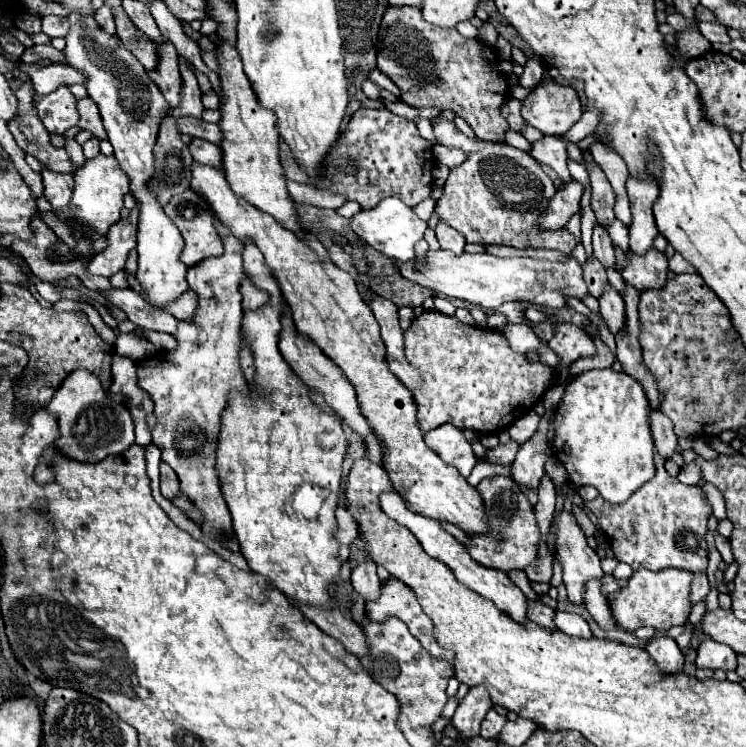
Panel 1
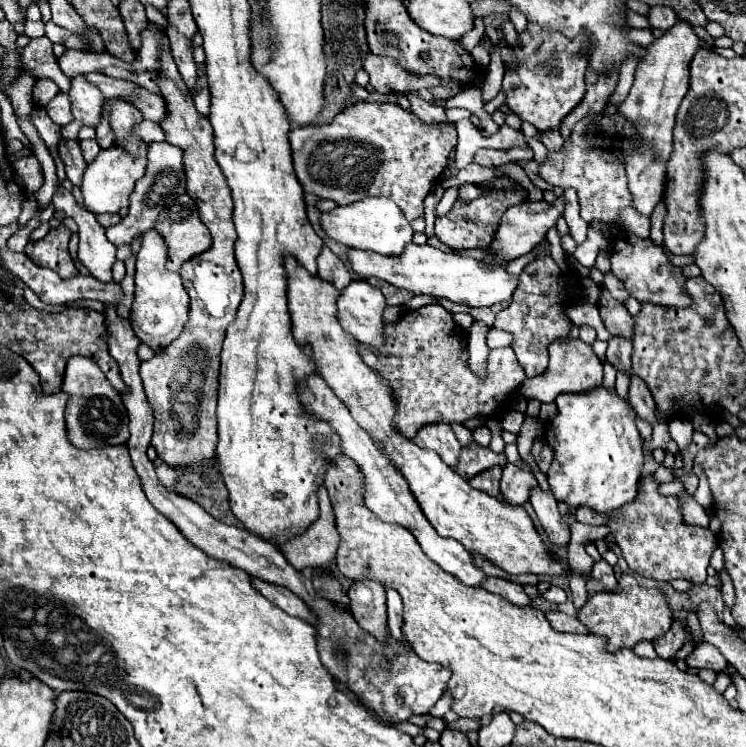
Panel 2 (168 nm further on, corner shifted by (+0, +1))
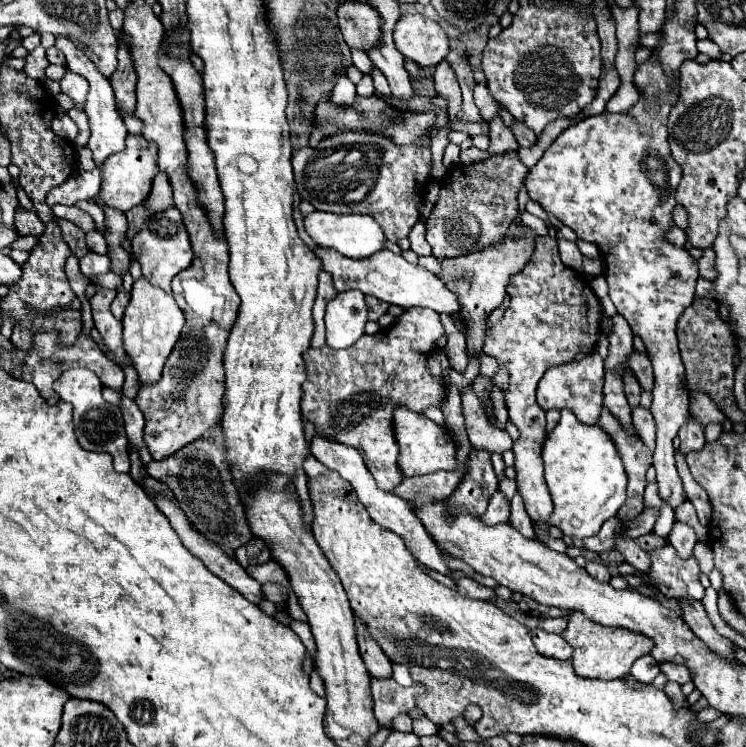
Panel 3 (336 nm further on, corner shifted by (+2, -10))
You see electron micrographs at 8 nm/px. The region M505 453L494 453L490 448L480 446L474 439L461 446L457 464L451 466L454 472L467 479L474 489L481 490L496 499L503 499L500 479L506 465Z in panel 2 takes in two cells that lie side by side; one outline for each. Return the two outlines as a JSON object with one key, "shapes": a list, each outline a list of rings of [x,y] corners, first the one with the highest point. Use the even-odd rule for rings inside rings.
{"shapes":[[[[473,439],[466,446],[461,446],[458,462],[451,467],[462,478],[470,480],[487,468],[494,465],[504,467],[506,463],[505,453],[494,453],[490,448],[480,446]]],[[[494,465],[491,468],[484,470],[484,472],[476,474],[474,478],[470,478],[467,482],[474,489],[481,490],[496,499],[503,499],[500,492],[500,479],[502,477],[502,471],[503,467]]]]}

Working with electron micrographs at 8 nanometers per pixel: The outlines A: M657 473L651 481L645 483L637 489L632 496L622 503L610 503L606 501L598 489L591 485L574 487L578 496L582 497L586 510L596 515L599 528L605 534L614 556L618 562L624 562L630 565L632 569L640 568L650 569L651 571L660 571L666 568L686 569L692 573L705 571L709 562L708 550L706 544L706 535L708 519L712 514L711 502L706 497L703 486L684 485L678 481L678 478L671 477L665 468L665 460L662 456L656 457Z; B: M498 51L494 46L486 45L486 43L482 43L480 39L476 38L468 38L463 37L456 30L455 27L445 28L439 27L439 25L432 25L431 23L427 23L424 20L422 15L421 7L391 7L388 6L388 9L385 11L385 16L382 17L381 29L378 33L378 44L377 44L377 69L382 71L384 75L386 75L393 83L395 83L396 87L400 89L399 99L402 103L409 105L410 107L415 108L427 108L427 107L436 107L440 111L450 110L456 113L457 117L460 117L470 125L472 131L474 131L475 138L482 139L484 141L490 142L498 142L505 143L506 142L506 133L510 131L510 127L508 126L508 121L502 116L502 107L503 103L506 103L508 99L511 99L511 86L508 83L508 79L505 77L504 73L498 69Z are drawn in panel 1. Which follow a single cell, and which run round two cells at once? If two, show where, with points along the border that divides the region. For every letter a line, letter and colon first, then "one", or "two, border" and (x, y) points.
A: one
B: one

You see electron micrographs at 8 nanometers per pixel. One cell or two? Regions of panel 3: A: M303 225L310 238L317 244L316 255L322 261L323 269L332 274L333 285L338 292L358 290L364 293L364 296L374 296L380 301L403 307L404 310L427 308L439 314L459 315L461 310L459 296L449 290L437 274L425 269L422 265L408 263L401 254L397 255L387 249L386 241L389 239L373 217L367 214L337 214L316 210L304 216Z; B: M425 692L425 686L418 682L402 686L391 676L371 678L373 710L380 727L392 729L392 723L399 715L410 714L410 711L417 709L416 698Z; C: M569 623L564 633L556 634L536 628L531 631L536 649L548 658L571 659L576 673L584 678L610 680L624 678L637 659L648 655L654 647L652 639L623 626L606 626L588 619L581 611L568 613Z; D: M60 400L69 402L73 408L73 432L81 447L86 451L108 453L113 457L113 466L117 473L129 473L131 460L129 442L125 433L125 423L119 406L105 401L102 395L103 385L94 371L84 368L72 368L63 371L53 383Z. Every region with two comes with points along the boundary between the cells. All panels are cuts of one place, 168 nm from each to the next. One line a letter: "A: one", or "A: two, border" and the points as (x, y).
A: two, border (317, 246), (333, 248), (348, 257), (357, 259), (367, 258), (384, 248), (386, 249)
B: one
C: two, border (561, 635), (572, 647), (571, 658)
D: one

